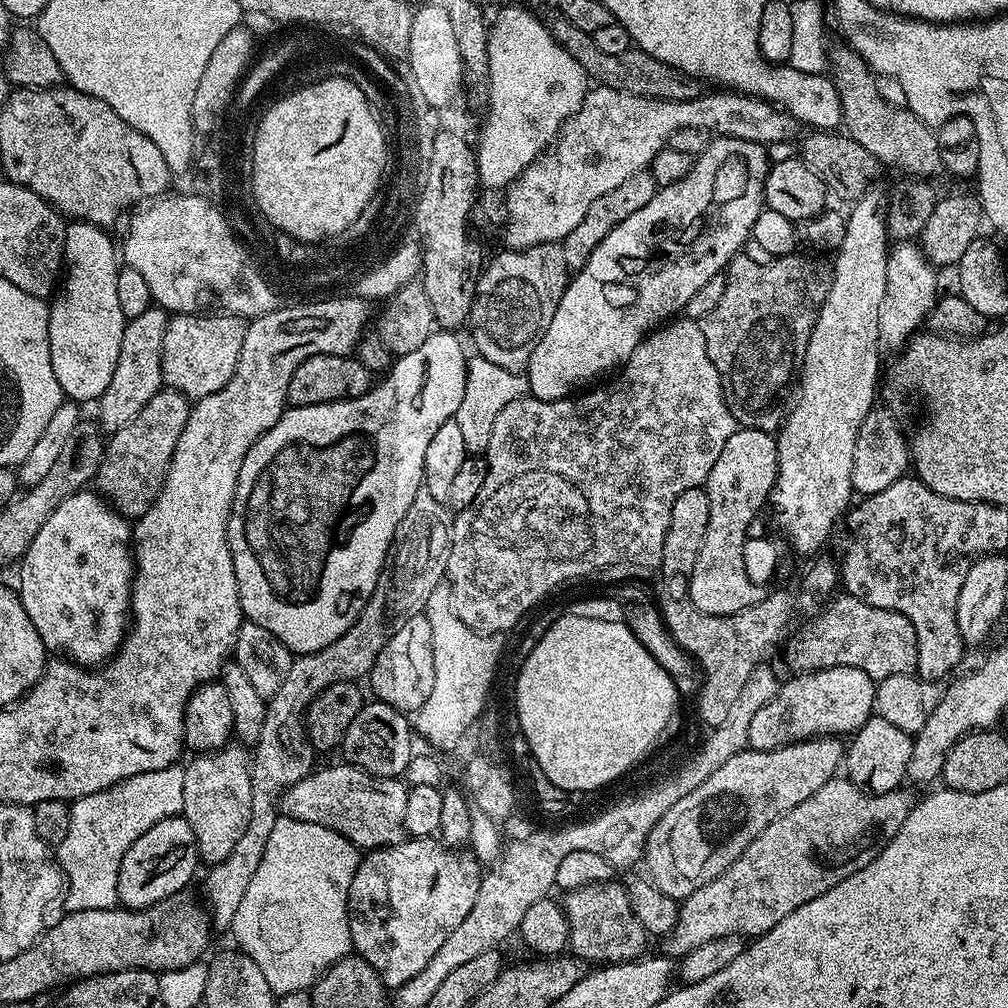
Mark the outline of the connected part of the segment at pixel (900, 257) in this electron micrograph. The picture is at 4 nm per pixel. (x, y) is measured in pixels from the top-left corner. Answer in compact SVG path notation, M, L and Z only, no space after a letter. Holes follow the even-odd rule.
M900 242L889 251L886 262L886 294L878 310L878 334L885 349L903 349L921 331L938 299L937 269L916 242ZM921 324L921 328L920 328Z

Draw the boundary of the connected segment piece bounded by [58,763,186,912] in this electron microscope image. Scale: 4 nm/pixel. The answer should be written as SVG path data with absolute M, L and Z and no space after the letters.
M179 763L166 766L164 770L150 770L146 774L127 776L120 784L108 788L105 792L95 792L83 796L81 800L73 800L70 804L70 830L66 830L66 838L58 845L60 868L64 871L66 891L62 904L69 912L78 910L106 910L117 907L118 874L122 866L122 858L126 858L126 850L150 830L158 822L171 816L179 816L184 811L182 793L186 786L184 768Z

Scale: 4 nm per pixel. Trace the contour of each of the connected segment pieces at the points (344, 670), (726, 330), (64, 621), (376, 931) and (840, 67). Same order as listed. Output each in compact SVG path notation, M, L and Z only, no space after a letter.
M423 490L414 494L410 510L406 510L402 522L398 522L398 530L394 530L374 594L370 594L354 626L350 626L342 638L330 642L330 646L305 656L296 656L278 694L267 697L261 733L250 752L252 817L246 826L246 834L238 838L234 850L230 850L228 857L220 864L211 865L204 880L204 896L208 899L206 908L213 929L231 929L234 914L238 914L238 905L246 894L246 886L250 886L250 878L254 878L254 870L258 870L262 854L266 854L270 830L278 826L276 816L281 794L291 784L297 784L314 771L314 749L304 733L304 711L322 690L343 680L356 682L367 677L382 646L386 646L386 642L390 642L392 635L402 630L410 618L423 613L430 602L430 594L434 594L448 570L452 521L449 509L438 502L438 498Z
M738 254L731 260L726 269L726 294L722 294L722 302L718 302L718 306L714 306L714 310L710 310L710 314L706 314L704 319L699 321L702 334L706 338L706 354L710 354L710 362L714 362L714 370L718 370L718 378L724 391L724 401L728 403L730 414L736 419L739 427L775 433L786 419L785 409L780 409L776 403L779 402L780 395L787 390L788 383L791 380L793 383L801 371L804 355L806 354L806 346L810 342L810 334L814 330L814 322L826 302L826 294L832 285L832 270L827 263L823 264L820 260L811 260L808 256L800 255L782 256L775 258L770 265L763 265L754 262L753 259L743 254Z
M81 490L75 492L73 496L67 496L56 507L54 514L50 514L50 518L46 518L46 522L42 522L42 530L38 530L38 534L34 534L34 542L30 542L30 546L24 551L23 556L18 561L18 569L20 568L20 588L18 587L18 595L22 606L26 606L26 614L30 614L30 622L34 622L34 630L38 630L38 638L42 638L45 649L52 651L53 648L56 651L53 653L63 654L73 664L79 664L89 670L103 665L116 655L130 628L132 577L134 575L132 530L133 525L125 517L121 516L103 496L92 490Z
M405 838L401 844L392 844L389 848L371 849L357 866L348 891L348 925L355 955L361 956L366 962L370 962L370 966L374 966L385 989L395 990L402 987L406 982L410 982L410 978L414 978L414 974L419 974L421 970L426 970L426 966L430 966L430 958L434 958L434 954L438 954L442 942L446 942L446 938L450 938L450 934L454 934L455 928L464 921L466 914L470 914L470 910L474 910L474 902L478 898L478 886L481 879L481 861L477 860L471 851L449 848L447 844L436 838Z
M847 46L833 47L830 64L833 67L832 72L830 68L830 79L836 83L844 111L843 127L847 135L858 142L858 146L870 150L872 157L879 160L881 165L890 164L894 168L901 168L904 171L901 173L912 178L936 178L936 175L944 172L935 131L923 124L907 106L895 108L884 101L884 96L876 85L877 77L855 50Z

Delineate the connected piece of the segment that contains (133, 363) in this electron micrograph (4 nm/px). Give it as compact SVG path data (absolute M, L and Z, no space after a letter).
M159 306L148 308L138 318L127 321L122 334L122 350L118 350L118 366L114 366L114 378L110 378L110 386L99 398L100 416L98 423L105 433L118 431L126 422L130 422L154 398L164 384L162 374L162 338L166 338L166 326L169 313Z

